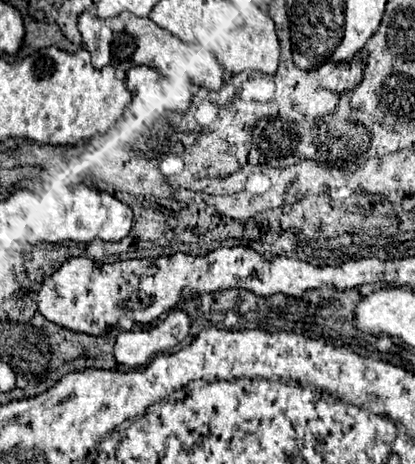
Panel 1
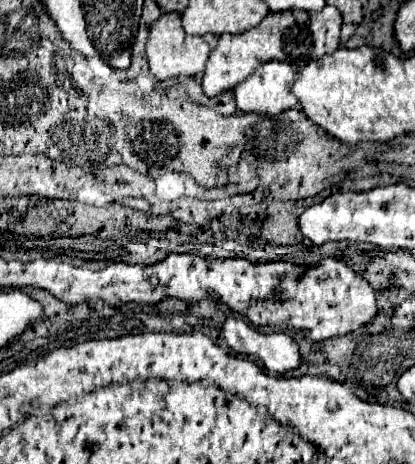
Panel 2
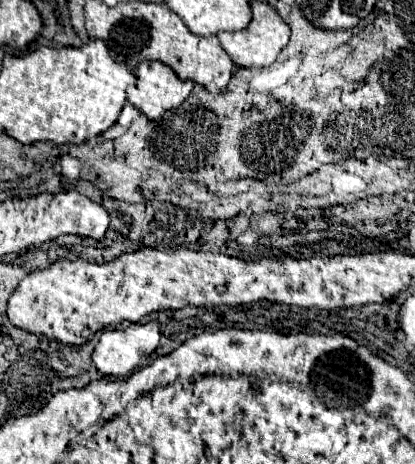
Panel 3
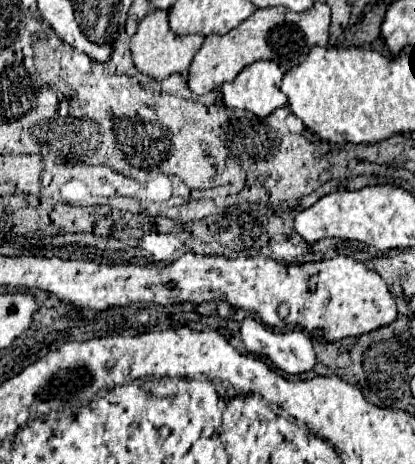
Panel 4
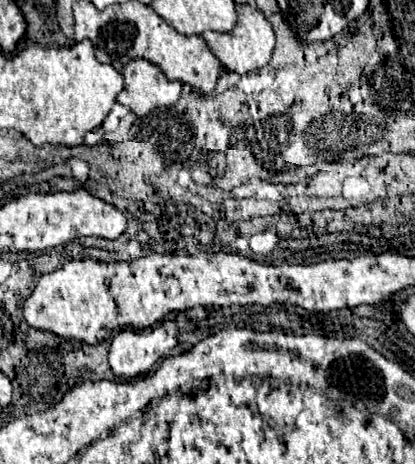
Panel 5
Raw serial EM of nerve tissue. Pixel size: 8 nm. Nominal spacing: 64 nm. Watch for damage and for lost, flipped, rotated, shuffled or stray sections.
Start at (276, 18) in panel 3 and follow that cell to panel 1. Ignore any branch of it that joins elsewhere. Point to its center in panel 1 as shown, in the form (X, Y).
(256, 48)

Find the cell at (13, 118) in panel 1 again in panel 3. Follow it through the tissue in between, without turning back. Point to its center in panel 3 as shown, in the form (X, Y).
(65, 96)

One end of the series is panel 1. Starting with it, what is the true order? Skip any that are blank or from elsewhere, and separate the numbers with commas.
1, 2, 4, 5, 3

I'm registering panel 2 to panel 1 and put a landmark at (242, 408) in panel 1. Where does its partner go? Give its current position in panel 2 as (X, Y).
(165, 412)

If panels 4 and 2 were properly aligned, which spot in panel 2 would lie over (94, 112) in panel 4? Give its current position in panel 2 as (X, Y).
(105, 112)

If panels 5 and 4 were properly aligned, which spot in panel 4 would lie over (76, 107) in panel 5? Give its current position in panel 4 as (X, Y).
(327, 108)

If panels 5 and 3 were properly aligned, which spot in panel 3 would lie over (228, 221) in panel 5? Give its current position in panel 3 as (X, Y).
(217, 220)

